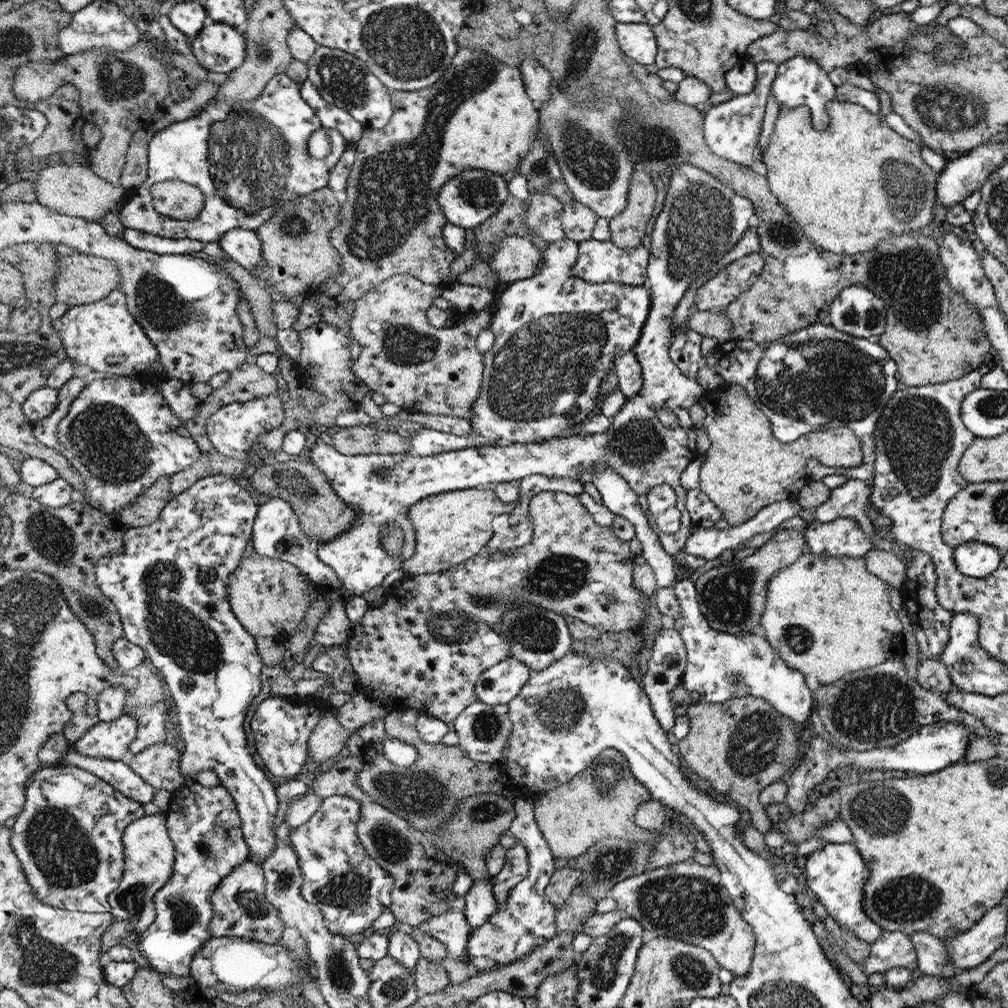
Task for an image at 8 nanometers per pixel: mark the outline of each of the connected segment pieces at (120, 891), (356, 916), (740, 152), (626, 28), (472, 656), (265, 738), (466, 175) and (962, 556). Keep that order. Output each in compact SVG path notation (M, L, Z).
M166 812L146 815L127 829L124 844L127 863L121 885L110 895L112 914L119 920L134 920L136 924L144 924L148 930L158 918L155 896L171 882L175 875L177 863L177 846L172 839L168 827Z
M350 796L323 799L320 808L308 822L294 828L291 844L297 854L303 883L300 896L307 904L315 904L332 934L351 939L360 938L366 928L391 907L394 876L367 852L358 834L362 804Z
M764 61L756 64L756 83L752 93L737 95L727 102L712 105L708 112L703 113L703 136L712 152L726 160L750 168L764 162L764 156L758 148L758 140L760 133L763 132L768 94L776 76L777 65L774 62Z
M617 23L620 48L637 64L654 66L656 37L652 28L642 23Z
M542 491L531 498L530 513L534 521L534 538L526 547L515 550L512 554L502 554L496 552L492 556L486 556L482 550L479 555L466 560L462 564L450 567L442 572L430 572L430 574L405 574L401 584L395 585L387 590L387 599L384 606L380 608L369 609L359 622L353 624L351 638L342 645L347 650L347 657L356 673L360 692L366 692L376 701L388 702L396 701L402 704L402 710L414 708L420 715L430 715L445 723L454 722L457 717L470 707L472 703L478 700L478 694L474 692L474 687L479 681L479 676L487 668L495 666L503 660L506 660L511 654L511 644L504 638L503 634L496 629L496 625L502 621L502 614L508 613L510 608L515 606L516 602L525 602L525 604L538 604L538 607L554 613L554 615L570 616L582 620L594 629L602 632L622 632L624 630L637 628L637 626L648 617L648 608L650 607L649 598L634 588L632 581L632 568L634 568L634 556L628 548L628 542L618 538L610 527L600 525L594 520L593 516L588 514L583 501L576 495L570 495L560 491Z
M304 695L304 698L284 698L271 696L266 698L256 708L250 720L250 730L254 732L256 752L264 764L264 768L277 778L295 779L304 768L296 766L296 762L306 762L309 751L309 740L312 728L316 728L324 712L332 712L328 702L321 701L313 695Z
M469 168L462 170L460 174L451 178L440 189L438 206L447 218L448 223L471 230L480 224L487 222L506 202L508 188L506 178L488 170Z
M971 541L955 548L956 569L970 578L988 578L1003 566L1003 556L995 546Z

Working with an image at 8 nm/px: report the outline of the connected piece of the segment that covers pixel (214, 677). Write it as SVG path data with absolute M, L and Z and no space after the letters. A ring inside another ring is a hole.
M210 475L206 478L197 480L188 490L181 492L179 495L172 499L172 502L164 509L162 516L150 526L136 527L131 526L126 535L126 544L120 552L112 552L108 556L100 560L99 568L97 569L97 581L100 588L103 589L104 594L108 598L114 599L116 606L120 610L125 625L125 636L128 640L139 644L146 650L149 658L154 662L155 666L164 674L170 691L170 699L176 704L176 711L178 711L179 726L181 737L185 743L185 749L180 759L180 768L182 769L183 778L186 782L194 782L197 772L201 770L209 770L219 778L220 783L235 799L235 804L238 806L239 815L243 817L243 832L244 837L247 838L249 847L253 855L257 856L259 864L272 854L275 849L276 827L274 827L275 814L279 810L279 800L276 800L276 793L272 782L266 778L264 770L260 770L254 762L254 758L250 756L250 752L246 750L246 734L244 734L244 716L248 712L250 702L256 698L256 694L260 692L260 674L262 674L263 659L259 655L258 645L255 643L253 637L240 621L236 619L232 611L230 601L228 599L228 586L230 576L234 570L242 563L242 556L244 550L248 546L250 534L252 532L252 524L255 524L254 518L257 518L258 504L254 502L254 498L248 494L248 490L244 490L242 486L238 486L232 478L228 475Z

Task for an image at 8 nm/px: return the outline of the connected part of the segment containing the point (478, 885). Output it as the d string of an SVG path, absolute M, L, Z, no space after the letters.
M474 880L465 897L465 912L471 928L486 926L487 920L497 911L499 904L493 893L494 882Z

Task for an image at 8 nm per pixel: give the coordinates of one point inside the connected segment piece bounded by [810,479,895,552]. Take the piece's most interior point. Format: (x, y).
(850, 499)

